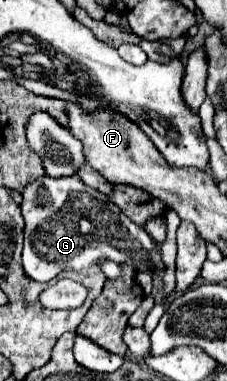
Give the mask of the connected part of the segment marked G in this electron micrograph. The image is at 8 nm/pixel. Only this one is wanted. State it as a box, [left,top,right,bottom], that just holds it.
[19,177,165,283]

